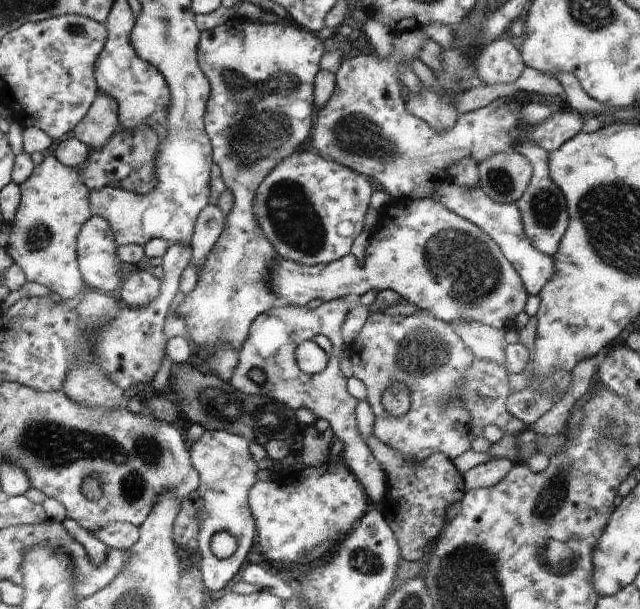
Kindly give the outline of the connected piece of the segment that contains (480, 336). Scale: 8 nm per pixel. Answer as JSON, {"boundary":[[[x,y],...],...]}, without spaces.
{"boundary":[[[458,317],[450,321],[449,325],[476,359],[486,359],[506,367],[504,347],[507,343],[504,339],[504,329],[466,317]]]}

